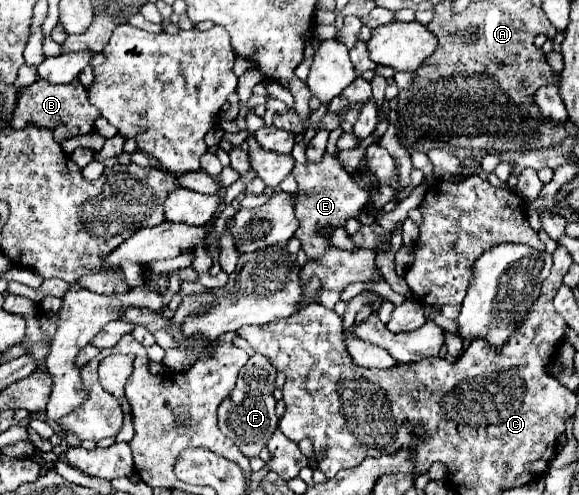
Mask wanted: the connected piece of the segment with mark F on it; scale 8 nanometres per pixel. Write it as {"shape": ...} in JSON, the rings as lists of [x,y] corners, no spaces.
{"shape":[[[262,354],[250,356],[246,366],[242,368],[238,382],[228,398],[222,400],[218,408],[218,426],[220,430],[244,452],[244,456],[252,458],[258,456],[260,450],[266,446],[266,440],[274,434],[278,428],[278,416],[276,416],[276,398],[274,398],[274,386],[276,384],[276,368],[270,364],[270,360]]]}

